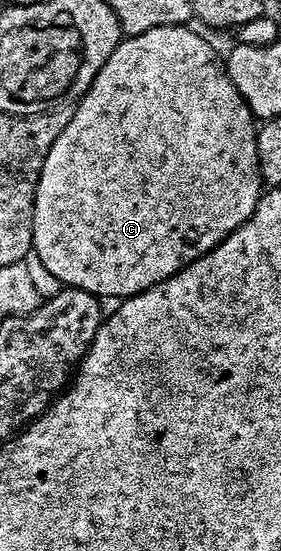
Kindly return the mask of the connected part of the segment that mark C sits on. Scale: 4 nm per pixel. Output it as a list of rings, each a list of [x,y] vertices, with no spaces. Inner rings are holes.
[[[161,25],[145,33],[120,38],[117,49],[109,53],[109,61],[101,65],[89,89],[74,104],[69,125],[65,125],[65,133],[61,133],[61,137],[53,141],[53,149],[49,149],[49,157],[45,157],[45,165],[41,169],[41,177],[35,190],[33,250],[41,257],[45,269],[49,269],[49,273],[53,273],[53,277],[57,277],[63,287],[85,289],[104,300],[124,300],[140,295],[145,289],[176,275],[194,259],[200,259],[206,251],[212,251],[218,243],[246,223],[247,218],[255,212],[255,206],[259,204],[261,180],[255,140],[257,120],[241,93],[237,93],[231,78],[227,76],[227,68],[221,55],[189,28],[187,25]]]

